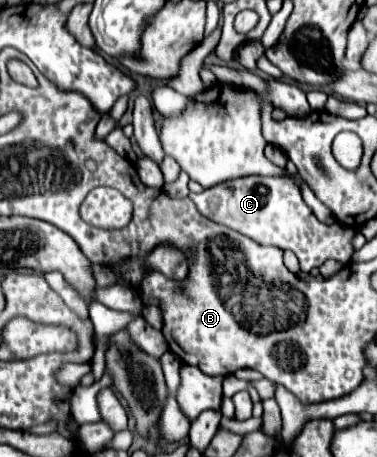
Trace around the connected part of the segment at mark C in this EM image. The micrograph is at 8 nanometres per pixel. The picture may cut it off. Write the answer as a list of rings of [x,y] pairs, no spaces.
[[[246,176],[218,184],[200,194],[190,194],[196,208],[212,222],[224,224],[258,244],[276,246],[280,250],[292,250],[300,262],[302,272],[310,272],[314,266],[322,266],[326,260],[334,258],[348,264],[354,254],[352,238],[354,228],[344,228],[334,222],[330,226],[322,224],[312,210],[302,200],[298,184],[292,178],[270,178],[270,176]]]

